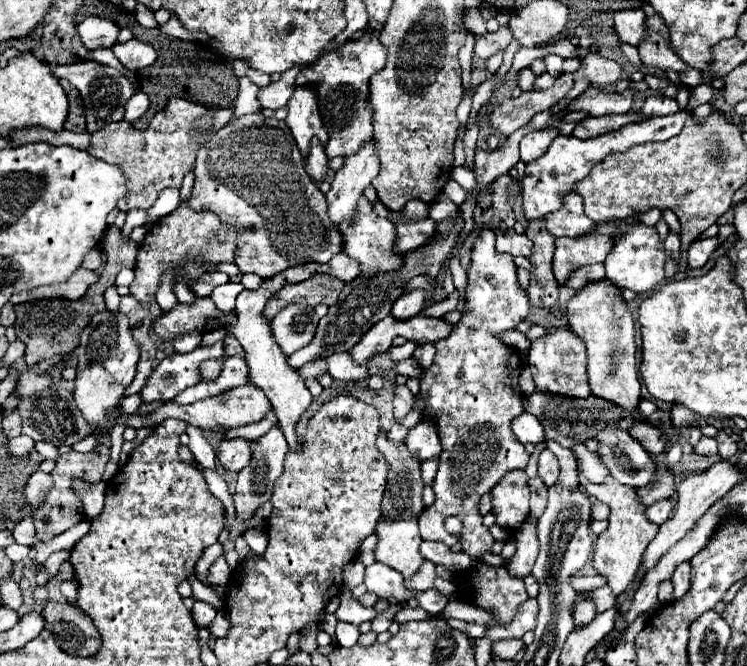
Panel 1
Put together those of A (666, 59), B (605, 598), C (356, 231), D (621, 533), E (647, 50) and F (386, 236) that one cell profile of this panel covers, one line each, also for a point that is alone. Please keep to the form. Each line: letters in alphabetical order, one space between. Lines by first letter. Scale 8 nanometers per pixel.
A E
B
C F
D

